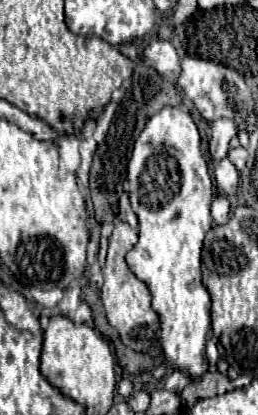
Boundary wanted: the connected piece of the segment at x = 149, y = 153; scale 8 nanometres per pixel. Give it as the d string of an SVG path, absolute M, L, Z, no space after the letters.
M163 107L147 121L135 141L127 179L131 207L139 217L139 241L127 253L127 265L151 291L151 305L161 317L161 343L167 361L197 379L207 371L207 359L216 365L220 355L217 340L207 340L211 297L201 281L201 249L213 225L209 209L215 191L201 153L201 137L189 111Z

